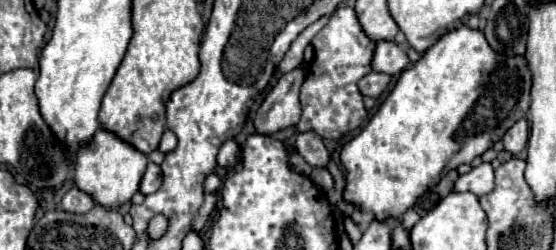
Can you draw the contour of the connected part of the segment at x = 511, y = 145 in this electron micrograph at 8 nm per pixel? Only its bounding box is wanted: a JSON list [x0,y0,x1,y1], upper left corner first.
[504,118,528,154]

